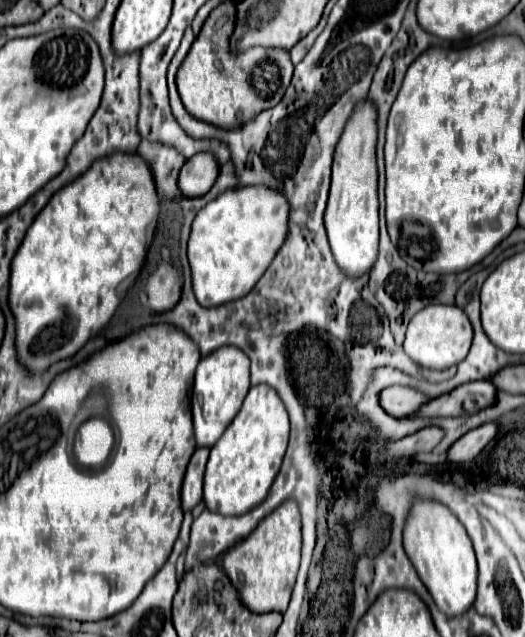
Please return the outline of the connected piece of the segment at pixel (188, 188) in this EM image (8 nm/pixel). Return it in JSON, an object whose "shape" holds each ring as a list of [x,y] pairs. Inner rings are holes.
{"shape":[[[209,152],[195,154],[181,168],[177,186],[187,198],[203,196],[213,186],[217,174],[219,174],[219,166],[217,166],[217,160],[213,154],[209,154]]]}

